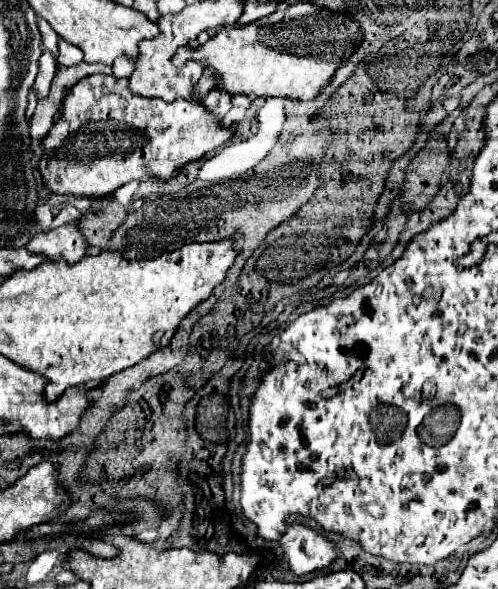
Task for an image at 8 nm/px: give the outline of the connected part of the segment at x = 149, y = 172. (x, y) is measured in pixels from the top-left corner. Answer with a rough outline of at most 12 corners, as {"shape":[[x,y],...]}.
{"shape":[[80,79],[42,143],[52,193],[168,181],[234,131],[202,103]]}

